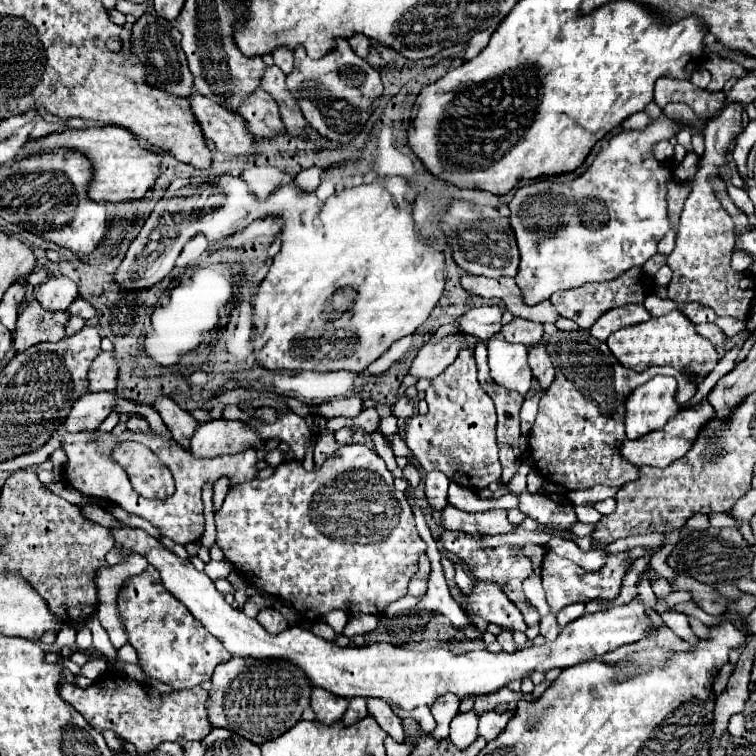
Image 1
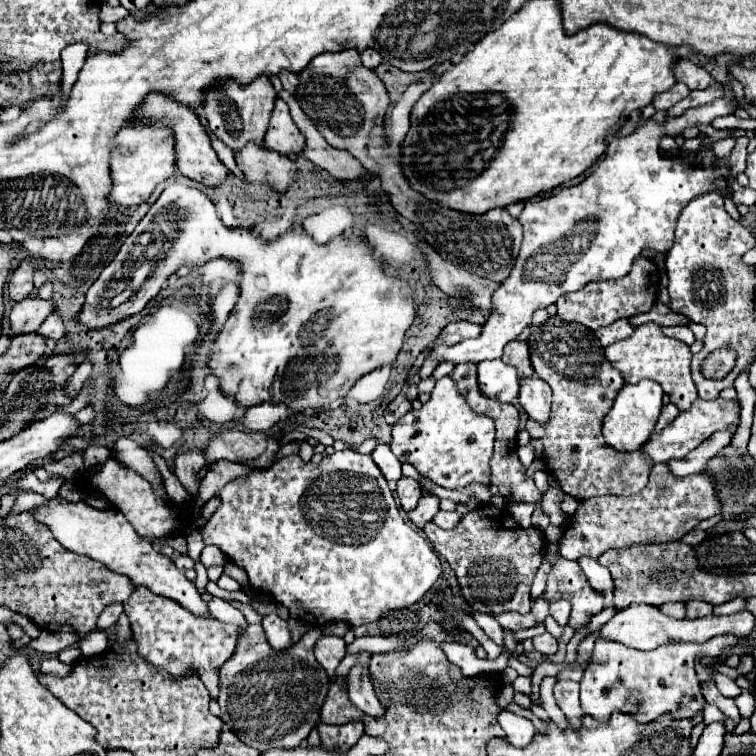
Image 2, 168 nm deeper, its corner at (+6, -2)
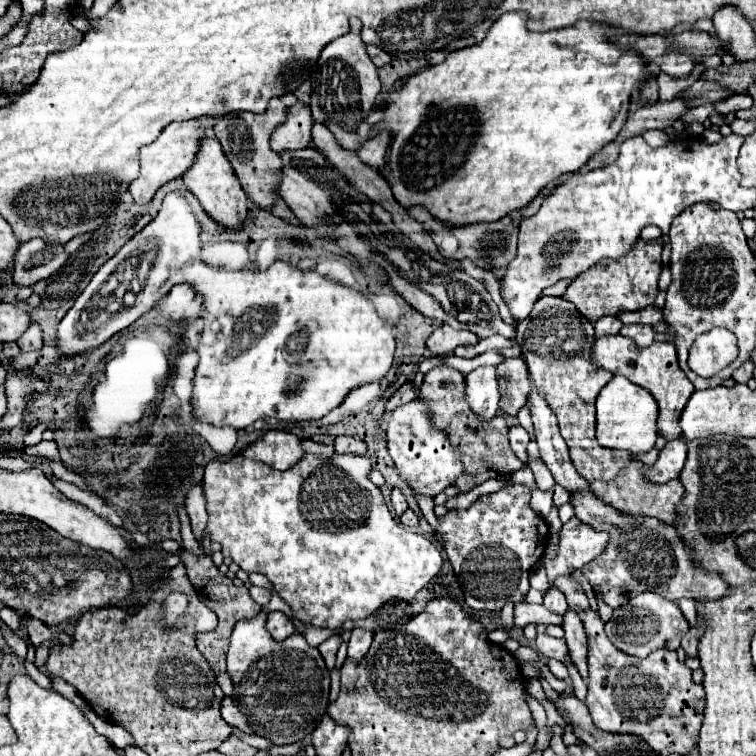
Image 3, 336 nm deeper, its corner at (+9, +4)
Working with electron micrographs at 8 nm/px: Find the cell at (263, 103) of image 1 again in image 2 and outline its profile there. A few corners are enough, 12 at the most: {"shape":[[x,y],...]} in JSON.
{"shape":[[277,98],[265,148],[285,156],[305,148],[305,136]]}

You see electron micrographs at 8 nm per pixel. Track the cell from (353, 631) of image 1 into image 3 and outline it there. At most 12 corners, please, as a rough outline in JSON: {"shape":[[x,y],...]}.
{"shape":[[262,612],[230,636],[236,706],[276,746],[328,706],[324,658]]}

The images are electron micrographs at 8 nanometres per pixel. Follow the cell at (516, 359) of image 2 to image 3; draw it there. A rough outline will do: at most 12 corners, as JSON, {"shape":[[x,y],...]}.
{"shape":[[524,358],[498,364],[500,408],[516,416],[526,404],[530,374]]}

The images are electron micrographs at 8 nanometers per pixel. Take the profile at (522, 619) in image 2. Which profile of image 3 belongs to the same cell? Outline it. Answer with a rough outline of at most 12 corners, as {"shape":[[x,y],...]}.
{"shape":[[516,604],[518,628],[562,624],[562,616],[544,604]]}

